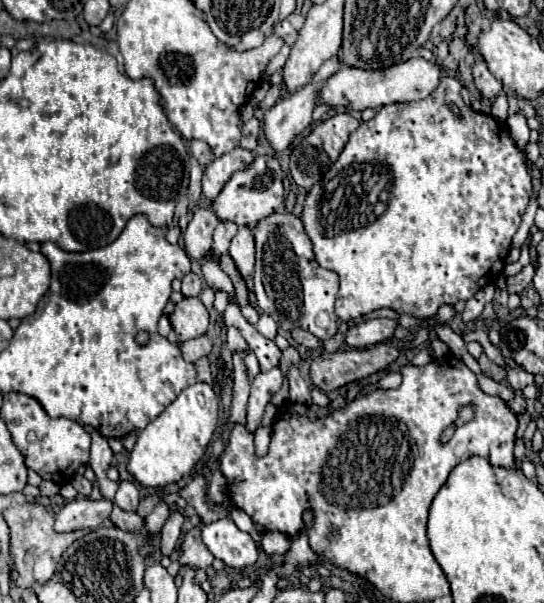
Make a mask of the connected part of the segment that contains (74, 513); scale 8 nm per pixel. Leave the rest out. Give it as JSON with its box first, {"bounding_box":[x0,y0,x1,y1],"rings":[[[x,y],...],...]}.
{"bounding_box":[54,499,114,533],"rings":[[[74,499],[56,515],[54,531],[56,533],[72,533],[78,529],[94,531],[102,525],[104,517],[108,519],[112,505],[114,503],[110,499],[102,499],[102,501]]]}

